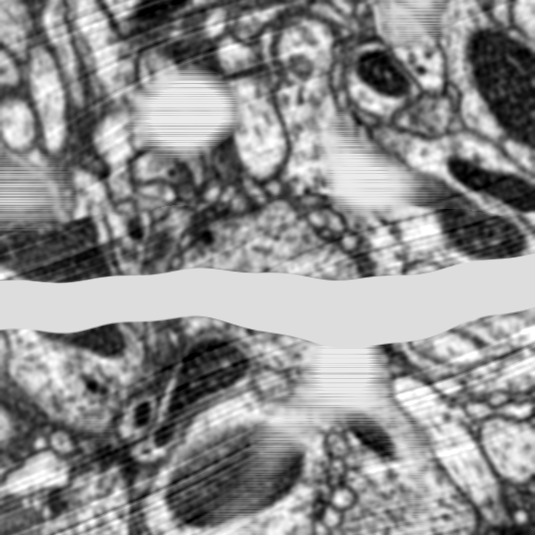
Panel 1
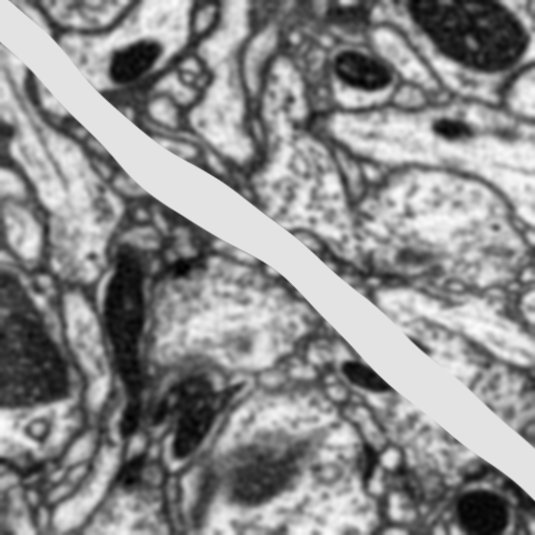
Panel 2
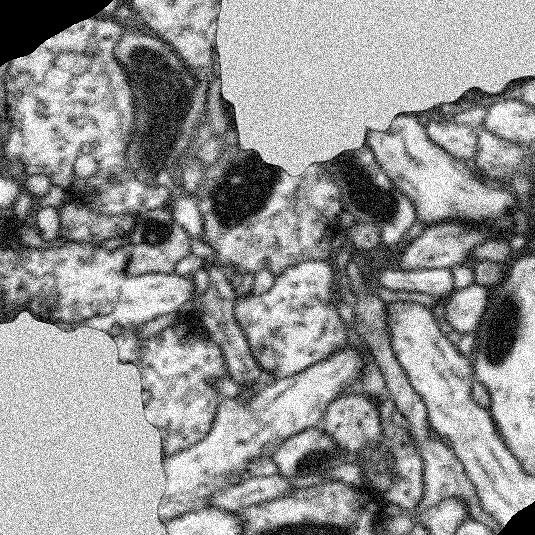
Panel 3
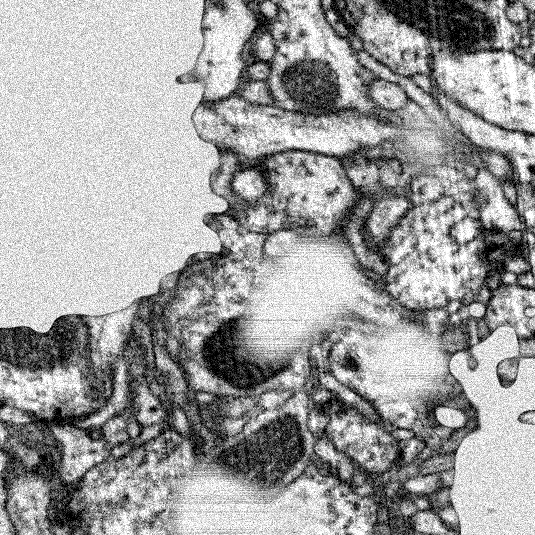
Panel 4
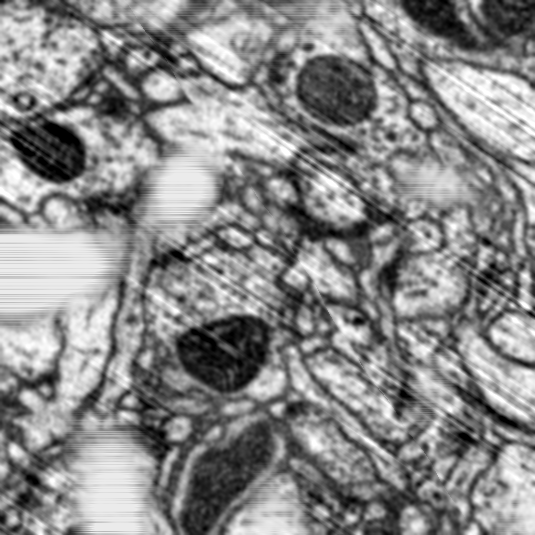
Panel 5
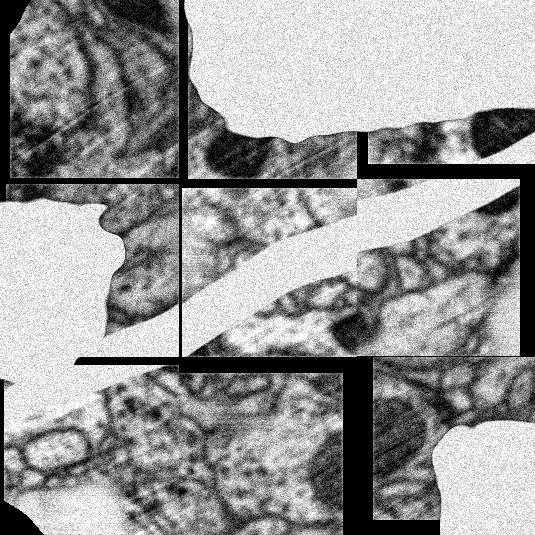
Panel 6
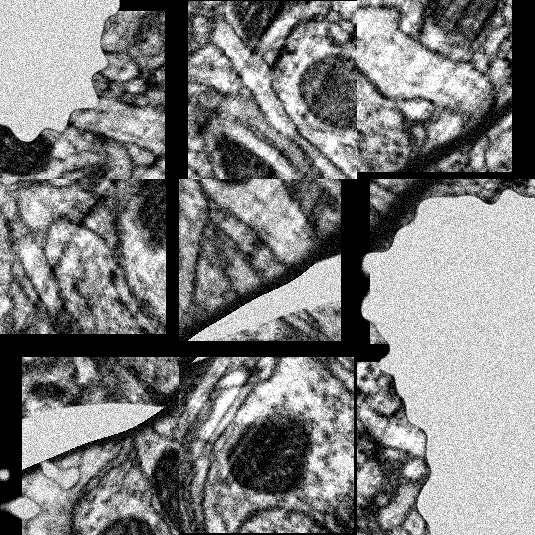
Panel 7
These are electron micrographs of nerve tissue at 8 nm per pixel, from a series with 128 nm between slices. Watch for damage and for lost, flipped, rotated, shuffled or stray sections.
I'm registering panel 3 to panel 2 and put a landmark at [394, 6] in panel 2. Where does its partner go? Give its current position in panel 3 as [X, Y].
[348, 524]

